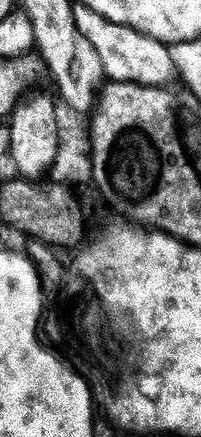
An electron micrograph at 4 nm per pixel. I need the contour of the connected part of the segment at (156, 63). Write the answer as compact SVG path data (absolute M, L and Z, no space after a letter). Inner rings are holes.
M91 19L80 23L84 37L99 56L106 77L112 83L138 84L140 87L166 87L175 78L174 59L166 45L158 43L132 28L110 24L103 19Z

